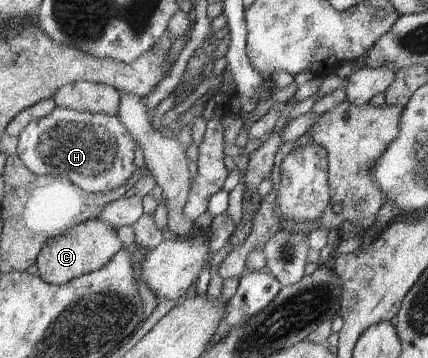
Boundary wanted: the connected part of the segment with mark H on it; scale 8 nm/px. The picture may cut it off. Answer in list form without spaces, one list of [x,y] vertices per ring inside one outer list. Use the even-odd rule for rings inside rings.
[[[57,106],[51,115],[32,121],[18,138],[17,155],[33,173],[40,176],[67,178],[87,193],[119,189],[119,187],[127,185],[127,181],[139,169],[135,165],[135,151],[137,151],[138,143],[118,115],[80,112]]]

